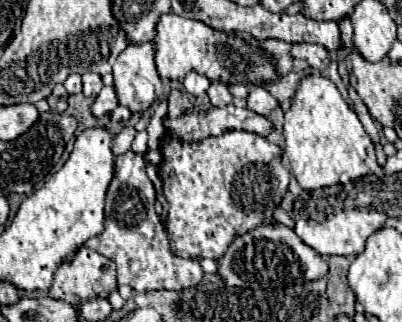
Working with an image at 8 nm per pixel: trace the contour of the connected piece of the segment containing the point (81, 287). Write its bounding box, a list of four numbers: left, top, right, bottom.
[48,245,116,305]

